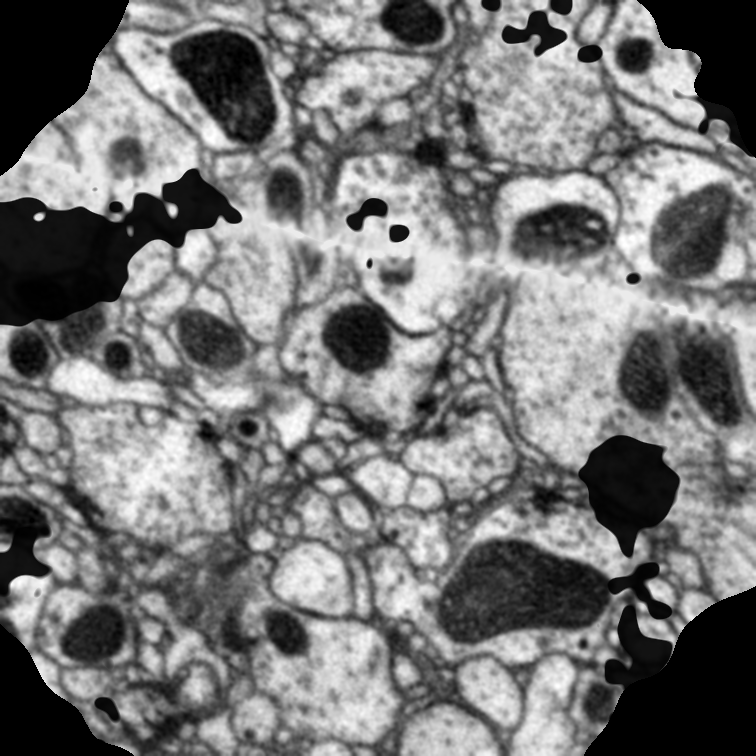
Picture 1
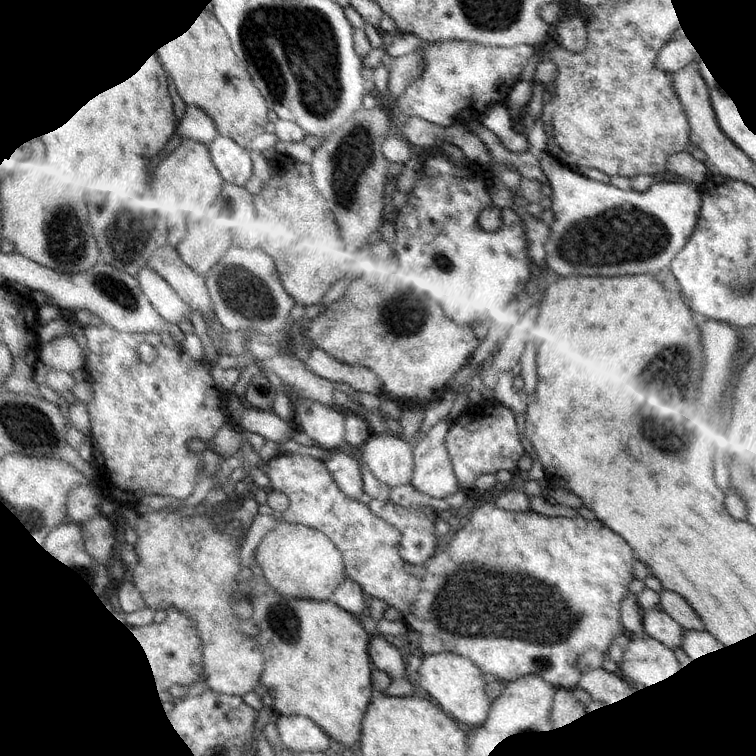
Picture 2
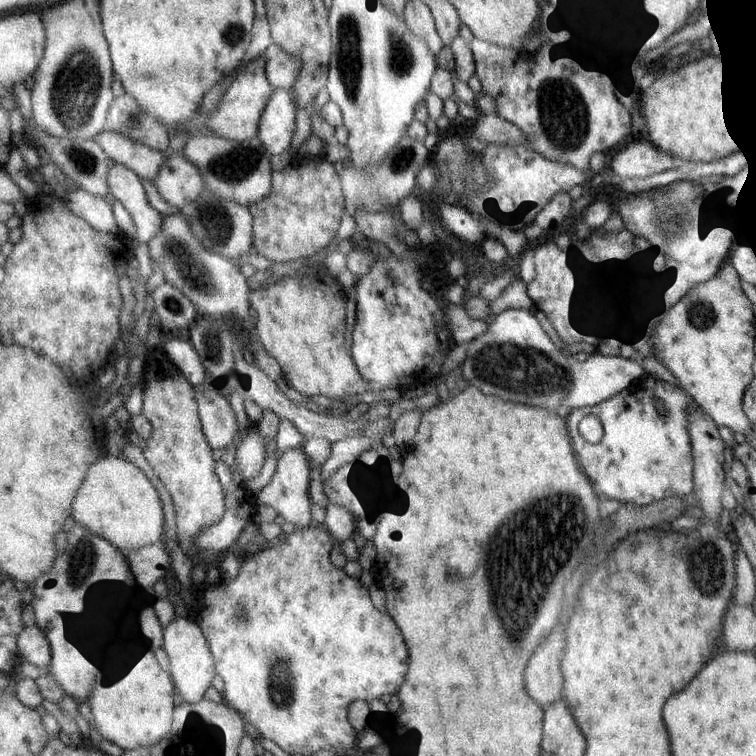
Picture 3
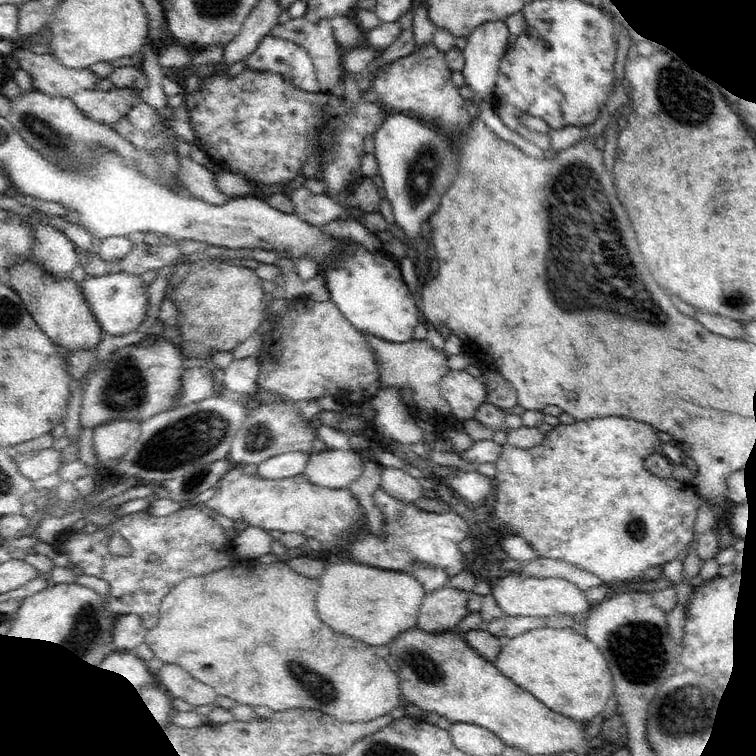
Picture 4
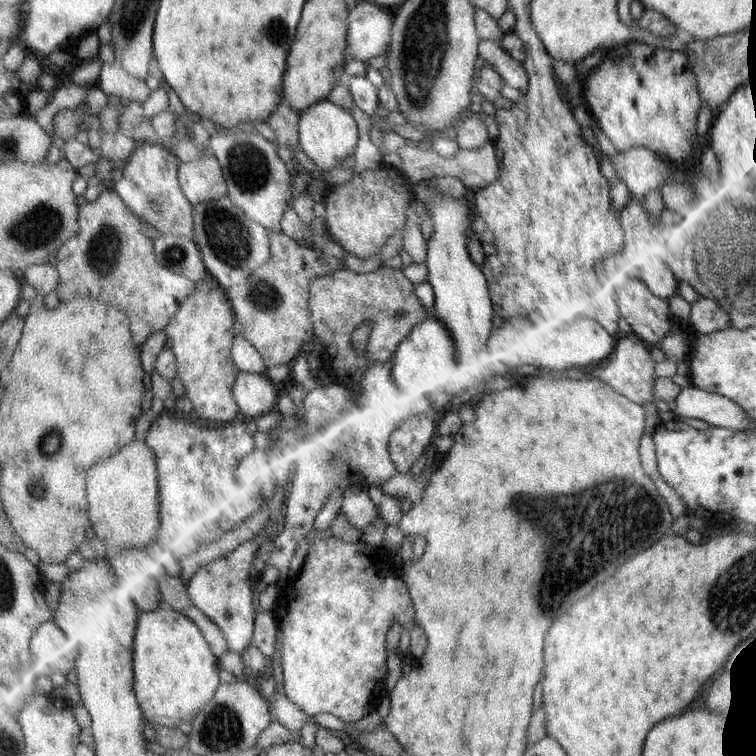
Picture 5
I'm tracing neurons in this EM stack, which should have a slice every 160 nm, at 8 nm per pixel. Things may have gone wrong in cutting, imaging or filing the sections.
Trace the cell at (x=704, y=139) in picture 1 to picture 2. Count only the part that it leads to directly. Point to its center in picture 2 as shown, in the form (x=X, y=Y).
(x=724, y=158)

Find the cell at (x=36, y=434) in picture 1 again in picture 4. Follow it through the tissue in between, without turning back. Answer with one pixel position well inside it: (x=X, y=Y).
(x=3, y=577)

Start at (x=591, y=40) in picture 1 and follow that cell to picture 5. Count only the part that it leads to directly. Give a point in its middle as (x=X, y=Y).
(x=707, y=317)

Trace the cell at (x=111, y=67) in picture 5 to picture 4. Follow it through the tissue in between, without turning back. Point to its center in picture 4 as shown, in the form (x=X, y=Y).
(x=36, y=466)

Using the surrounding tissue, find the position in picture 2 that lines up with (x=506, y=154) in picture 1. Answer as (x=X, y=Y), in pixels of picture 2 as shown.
(x=583, y=156)

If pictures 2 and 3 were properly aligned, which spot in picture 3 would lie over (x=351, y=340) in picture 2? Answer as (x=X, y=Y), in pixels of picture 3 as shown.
(x=275, y=315)

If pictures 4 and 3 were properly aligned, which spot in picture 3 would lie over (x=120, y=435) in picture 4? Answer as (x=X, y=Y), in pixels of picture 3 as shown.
(x=172, y=195)

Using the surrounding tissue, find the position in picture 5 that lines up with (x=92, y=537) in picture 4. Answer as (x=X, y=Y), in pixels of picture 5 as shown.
(x=114, y=190)

